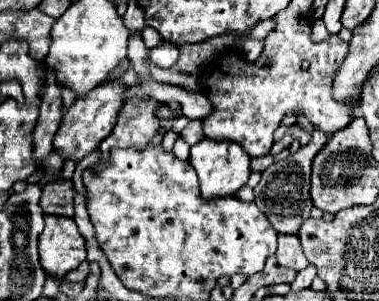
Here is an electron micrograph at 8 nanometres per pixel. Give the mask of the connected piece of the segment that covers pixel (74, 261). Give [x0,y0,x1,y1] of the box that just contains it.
[39,214,87,278]

